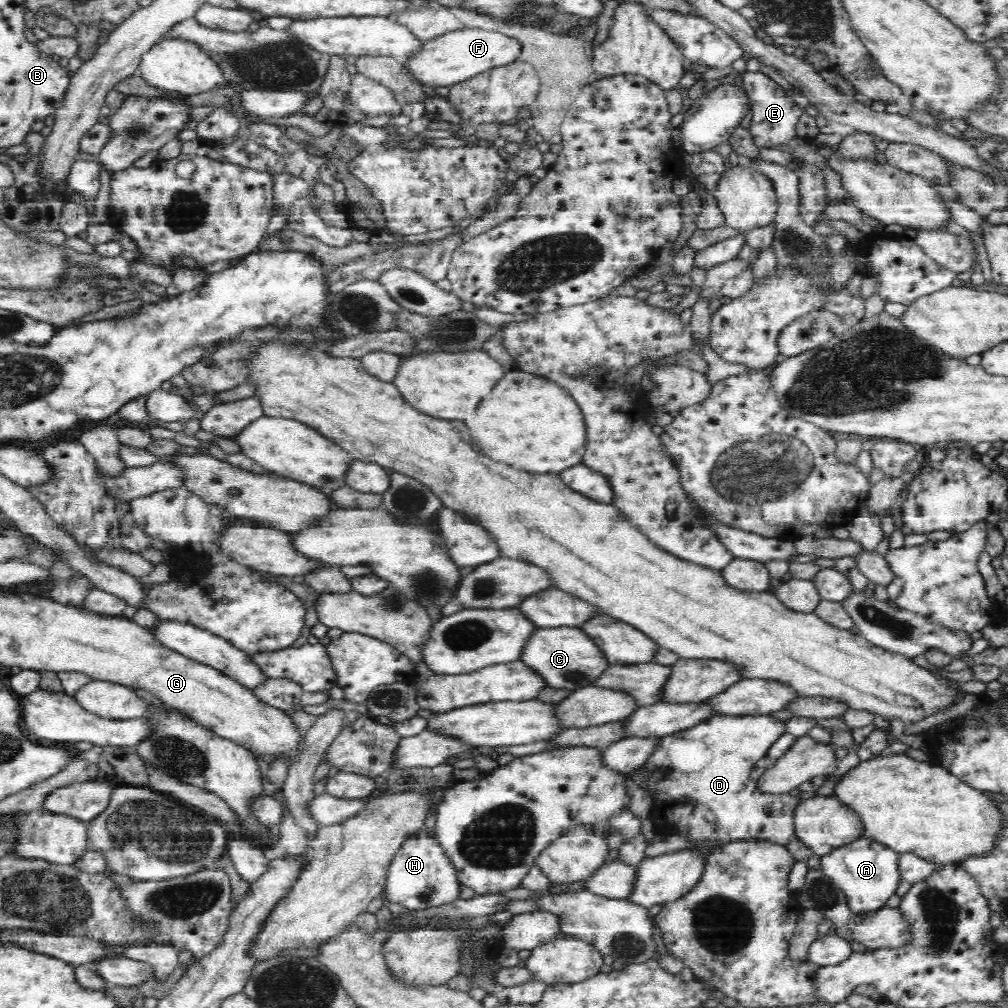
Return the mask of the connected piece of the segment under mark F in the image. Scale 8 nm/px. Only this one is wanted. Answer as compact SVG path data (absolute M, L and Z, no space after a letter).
M493 26L466 27L430 39L424 50L416 58L410 58L407 64L422 84L449 86L486 69L520 59L524 48L525 44L518 37L500 32Z

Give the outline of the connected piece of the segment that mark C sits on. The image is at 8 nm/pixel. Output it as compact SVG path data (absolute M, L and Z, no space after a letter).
M539 627L520 659L537 669L546 678L549 687L566 688L573 692L598 683L611 666L597 641L578 627Z

